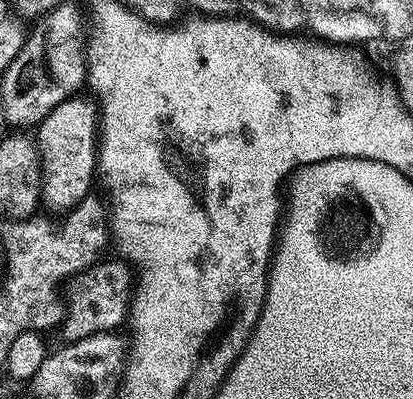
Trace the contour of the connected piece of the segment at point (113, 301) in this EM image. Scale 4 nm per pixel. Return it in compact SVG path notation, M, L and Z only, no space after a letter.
M123 260L104 261L91 265L83 273L75 274L67 282L68 294L63 294L64 319L58 326L60 341L67 343L86 339L95 333L111 333L125 324L130 312L130 294L134 289L134 277Z

